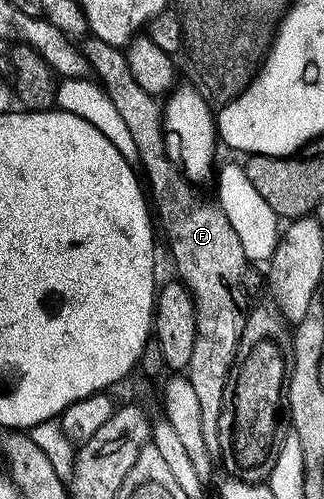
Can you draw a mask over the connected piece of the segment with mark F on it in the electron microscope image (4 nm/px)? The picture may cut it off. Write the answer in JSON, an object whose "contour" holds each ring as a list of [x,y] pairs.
{"contour":[[[98,40],[84,41],[81,50],[87,53],[87,62],[95,69],[94,77],[106,90],[109,100],[129,128],[136,145],[136,159],[149,189],[154,215],[167,237],[167,246],[171,249],[171,258],[179,273],[176,274],[178,281],[187,287],[195,302],[197,336],[193,340],[193,356],[189,356],[185,376],[193,384],[201,408],[201,436],[205,436],[205,448],[208,455],[218,455],[219,421],[225,384],[235,359],[237,344],[241,340],[245,317],[243,265],[247,266],[249,261],[223,207],[214,201],[206,202],[195,191],[198,190],[196,183],[184,176],[172,155],[167,153],[160,99],[145,92],[145,88],[133,80],[126,53],[118,46]]]}

